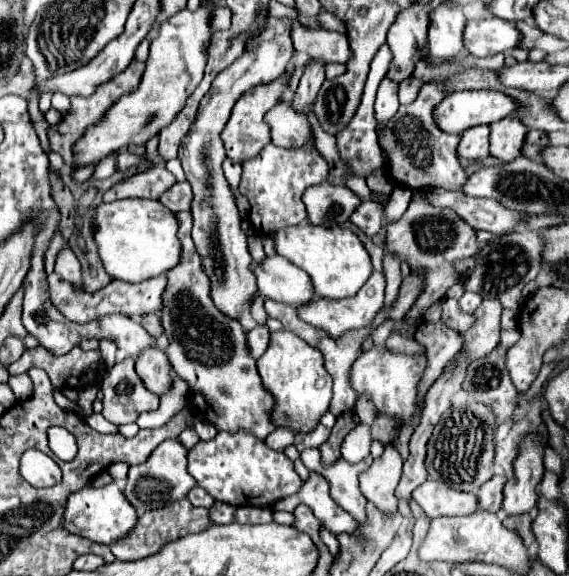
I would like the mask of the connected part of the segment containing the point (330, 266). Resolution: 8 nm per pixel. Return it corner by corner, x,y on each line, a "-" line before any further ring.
288,226
276,232
276,252
298,268
310,274
314,290
320,298
348,298
354,296
372,274
372,260
360,238
348,228
324,226

